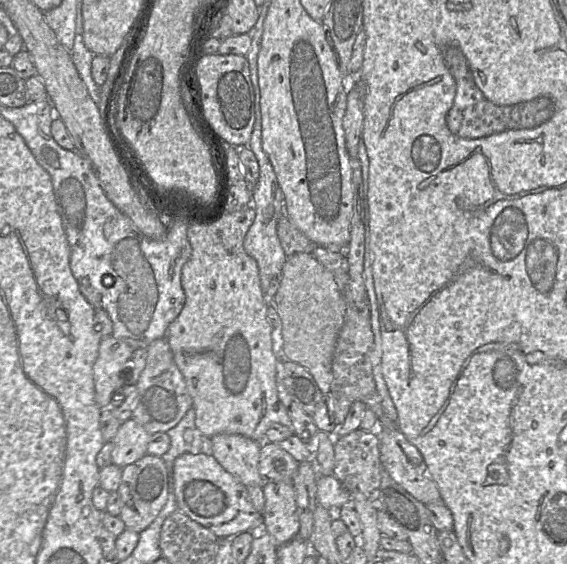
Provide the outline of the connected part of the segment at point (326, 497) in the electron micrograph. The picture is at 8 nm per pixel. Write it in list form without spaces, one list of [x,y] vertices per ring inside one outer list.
[[[319,475],[316,479],[317,503],[332,511],[332,520],[339,519],[338,510],[350,505],[351,494],[339,480],[332,475]]]

